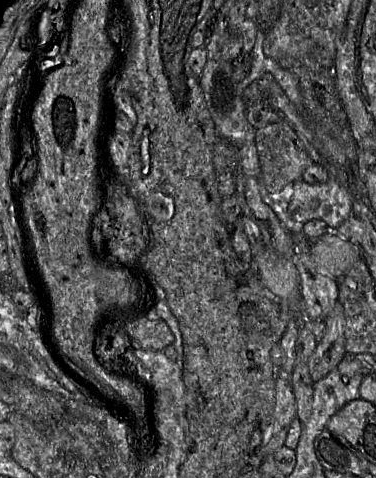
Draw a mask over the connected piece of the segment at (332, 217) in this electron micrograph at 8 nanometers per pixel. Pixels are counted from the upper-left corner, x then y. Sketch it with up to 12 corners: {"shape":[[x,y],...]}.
{"shape":[[330,175],[260,196],[291,234],[314,219],[336,229],[353,215]]}

